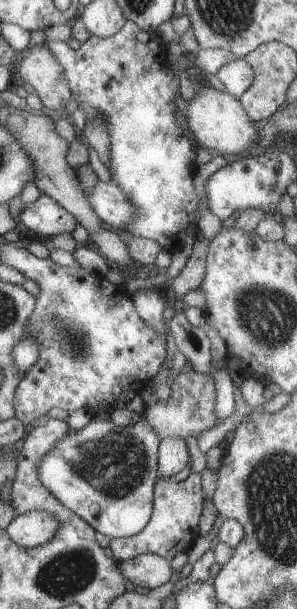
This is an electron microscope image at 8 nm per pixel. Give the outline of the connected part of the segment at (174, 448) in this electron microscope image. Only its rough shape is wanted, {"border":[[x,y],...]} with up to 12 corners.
{"border":[[185,441],[158,445],[158,473],[169,478],[191,465]]}

